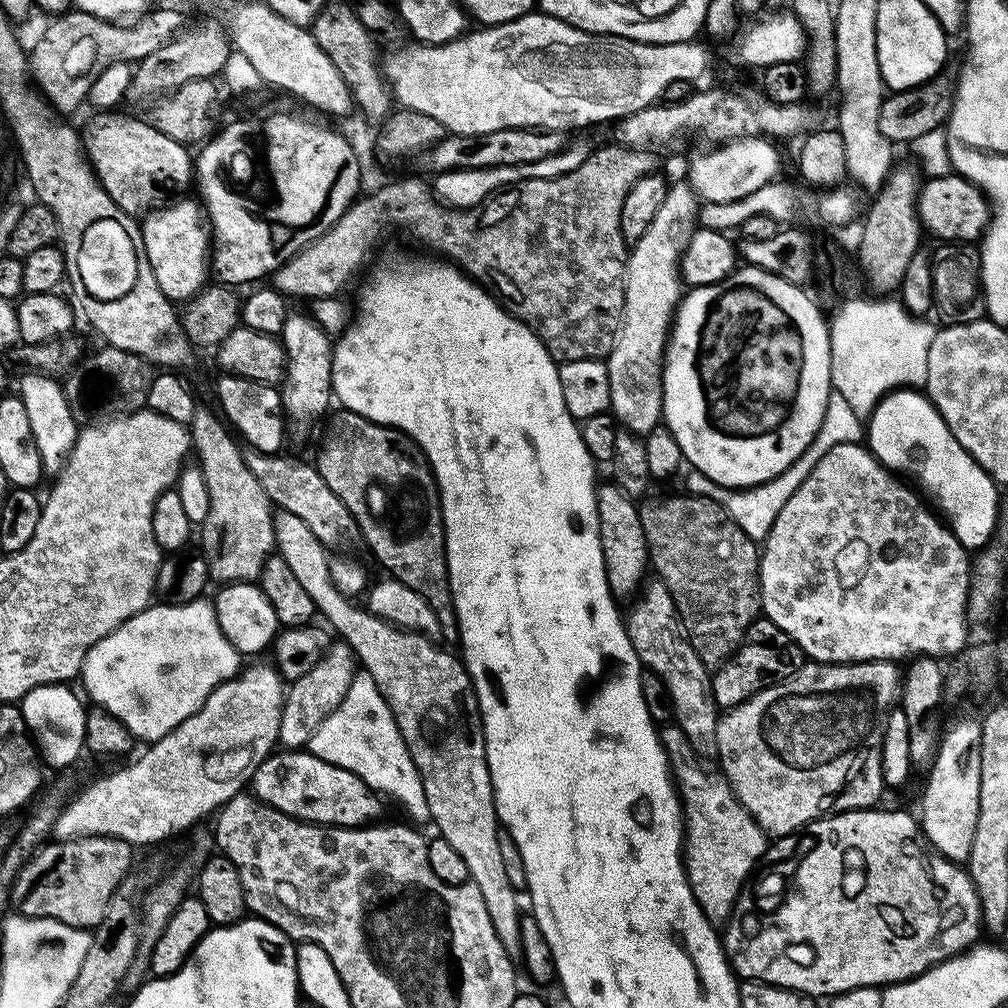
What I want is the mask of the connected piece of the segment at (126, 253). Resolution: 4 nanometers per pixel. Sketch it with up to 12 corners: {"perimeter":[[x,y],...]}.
{"perimeter":[[98,214],[75,259],[83,295],[112,302],[138,278],[138,244]]}

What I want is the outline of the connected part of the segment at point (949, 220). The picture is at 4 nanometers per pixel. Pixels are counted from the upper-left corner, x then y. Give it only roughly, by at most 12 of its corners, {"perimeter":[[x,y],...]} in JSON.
{"perimeter":[[959,174],[923,181],[916,215],[940,242],[976,242],[983,192]]}

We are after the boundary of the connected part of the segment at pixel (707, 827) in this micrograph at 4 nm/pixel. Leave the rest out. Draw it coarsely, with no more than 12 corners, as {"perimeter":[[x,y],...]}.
{"perimeter":[[675,722],[659,729],[688,885],[714,926],[769,837]]}

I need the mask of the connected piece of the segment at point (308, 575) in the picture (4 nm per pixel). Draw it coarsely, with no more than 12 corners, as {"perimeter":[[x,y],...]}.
{"perimeter":[[310,526],[275,551],[374,678],[428,784],[488,766],[459,655],[336,589]]}

